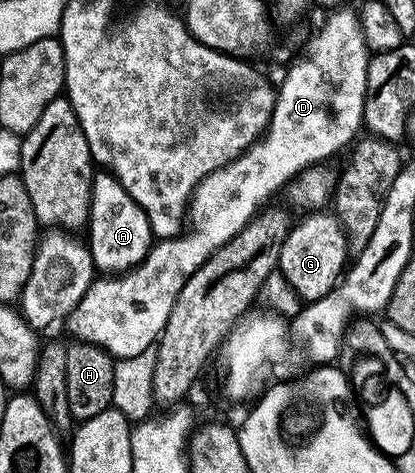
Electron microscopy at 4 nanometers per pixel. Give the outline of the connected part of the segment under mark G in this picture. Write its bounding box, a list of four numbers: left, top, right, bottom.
[278,212,348,303]

